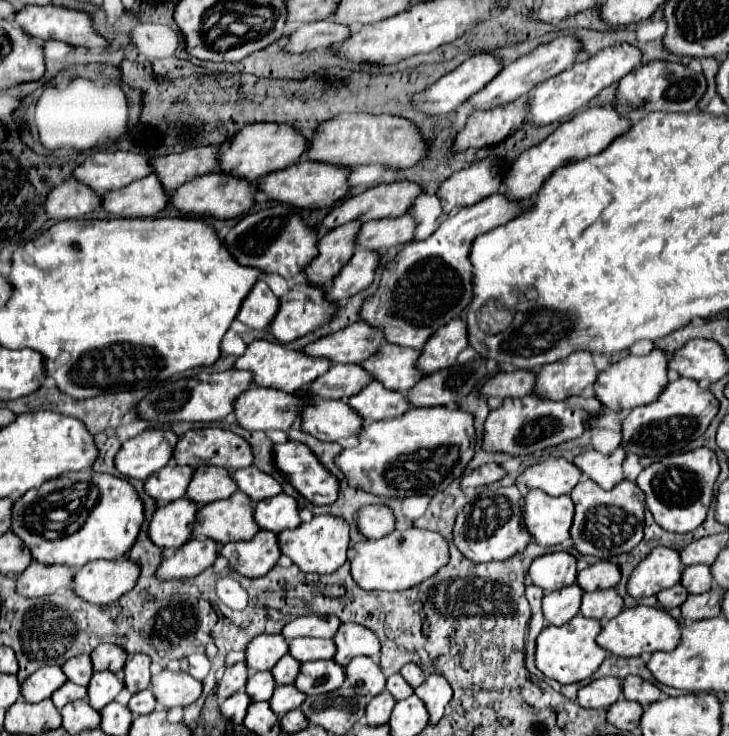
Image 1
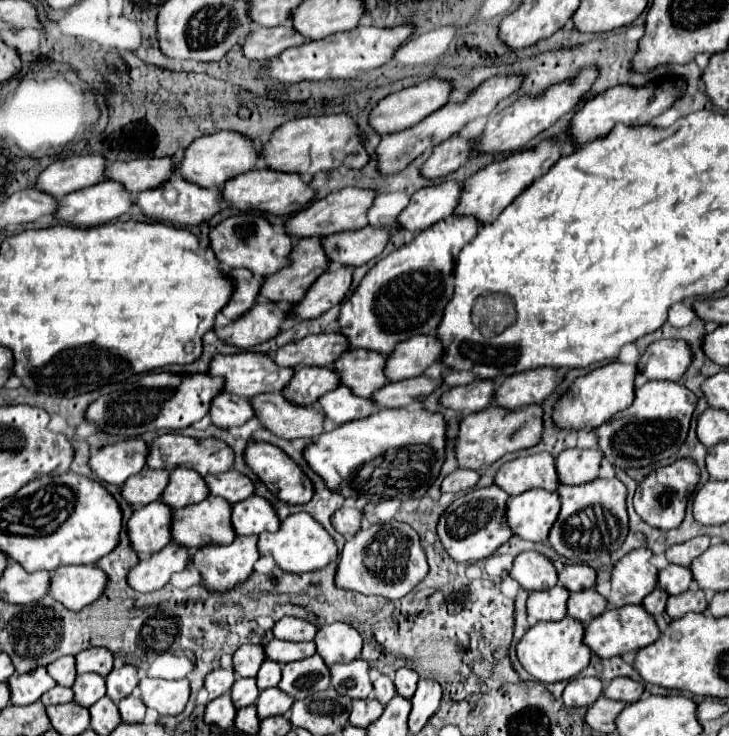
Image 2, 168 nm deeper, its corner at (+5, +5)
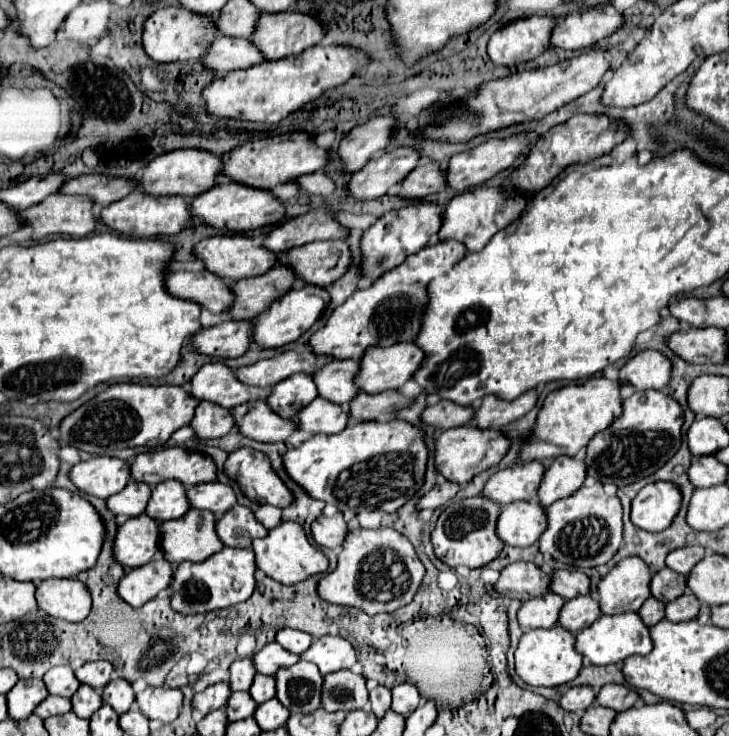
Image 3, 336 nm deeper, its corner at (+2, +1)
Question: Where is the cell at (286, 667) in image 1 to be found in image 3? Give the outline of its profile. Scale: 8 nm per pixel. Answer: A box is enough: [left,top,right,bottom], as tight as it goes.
[250,675,276,705]

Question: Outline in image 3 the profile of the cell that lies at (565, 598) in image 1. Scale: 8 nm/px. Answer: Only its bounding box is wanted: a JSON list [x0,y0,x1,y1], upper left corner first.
[518,593,562,633]

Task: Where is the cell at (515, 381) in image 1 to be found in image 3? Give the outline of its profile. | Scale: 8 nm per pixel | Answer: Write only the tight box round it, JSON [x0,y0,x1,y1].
[420,401,474,431]

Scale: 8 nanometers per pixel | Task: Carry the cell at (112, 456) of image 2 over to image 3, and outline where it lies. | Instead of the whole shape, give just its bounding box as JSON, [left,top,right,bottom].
[68,457,130,499]

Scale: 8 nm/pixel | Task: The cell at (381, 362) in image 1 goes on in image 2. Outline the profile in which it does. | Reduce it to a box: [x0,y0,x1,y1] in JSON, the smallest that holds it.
[333,349,389,397]

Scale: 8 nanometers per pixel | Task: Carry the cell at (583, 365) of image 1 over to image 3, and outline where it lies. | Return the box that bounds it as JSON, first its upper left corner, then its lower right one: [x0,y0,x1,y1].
[472,391,536,429]

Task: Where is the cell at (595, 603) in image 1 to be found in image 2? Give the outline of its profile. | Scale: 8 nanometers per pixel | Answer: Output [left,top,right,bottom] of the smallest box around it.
[567,589,607,625]

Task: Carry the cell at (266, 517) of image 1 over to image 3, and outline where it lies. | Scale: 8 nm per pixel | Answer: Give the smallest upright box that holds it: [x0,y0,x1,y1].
[216,505,268,549]

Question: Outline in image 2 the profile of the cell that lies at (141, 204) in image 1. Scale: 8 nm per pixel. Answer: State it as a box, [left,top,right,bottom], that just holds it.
[57,181,133,227]

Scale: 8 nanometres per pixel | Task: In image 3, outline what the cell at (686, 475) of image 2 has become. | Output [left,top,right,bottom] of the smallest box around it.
[630,483,682,531]

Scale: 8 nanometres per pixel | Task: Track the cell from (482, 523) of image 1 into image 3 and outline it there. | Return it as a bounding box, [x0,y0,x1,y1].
[432,497,504,569]

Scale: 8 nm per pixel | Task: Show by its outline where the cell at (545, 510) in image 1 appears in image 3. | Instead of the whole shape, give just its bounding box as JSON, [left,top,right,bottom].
[496,501,546,547]

